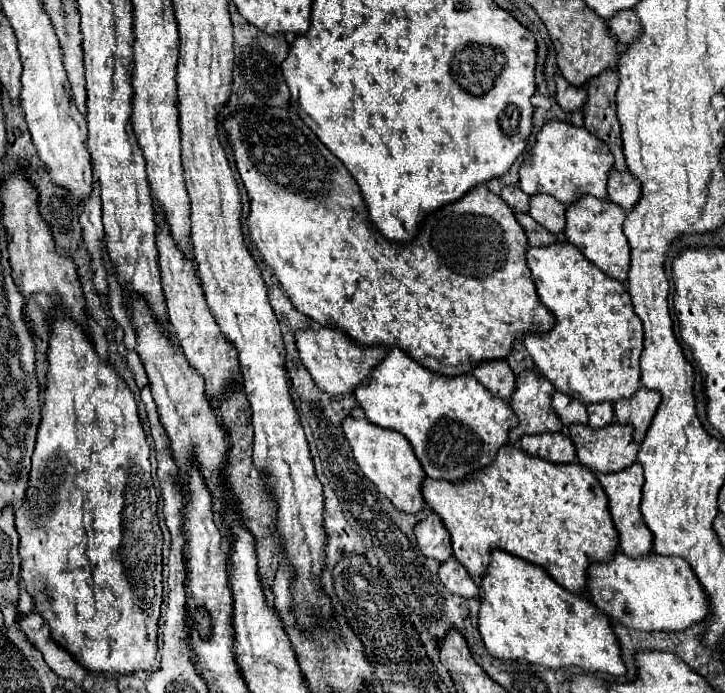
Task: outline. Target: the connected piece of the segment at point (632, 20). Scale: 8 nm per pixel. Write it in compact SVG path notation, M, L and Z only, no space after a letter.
M619 10L615 16L611 16L607 20L607 28L609 28L611 36L617 38L617 42L627 46L639 34L639 20L635 18L633 10Z

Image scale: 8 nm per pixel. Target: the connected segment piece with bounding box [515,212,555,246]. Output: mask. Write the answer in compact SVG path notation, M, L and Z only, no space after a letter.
M515 212L515 218L523 226L527 240L529 240L529 246L547 246L547 244L555 242L555 236L547 228L543 228L541 224L537 224L529 214Z

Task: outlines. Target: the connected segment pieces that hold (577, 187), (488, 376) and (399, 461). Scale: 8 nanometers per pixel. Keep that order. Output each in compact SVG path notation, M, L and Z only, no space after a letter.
M549 120L537 134L537 142L531 150L531 164L521 164L519 168L519 186L525 194L551 194L563 204L575 202L579 194L591 194L605 198L607 194L607 172L613 166L613 156L609 146L569 122Z
M483 360L473 370L473 376L495 396L509 400L509 394L515 390L515 374L505 360Z
M347 416L339 426L351 446L355 462L359 464L361 472L377 486L377 490L383 492L393 502L395 508L409 512L409 514L419 512L425 506L423 496L421 496L421 482L425 474L423 474L419 460L415 458L411 450L411 444L399 432L379 428L371 424L367 418Z

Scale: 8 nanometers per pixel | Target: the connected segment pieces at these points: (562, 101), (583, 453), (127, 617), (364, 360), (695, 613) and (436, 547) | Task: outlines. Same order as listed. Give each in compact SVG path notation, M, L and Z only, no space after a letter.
M559 72L555 74L555 84L557 84L557 102L565 112L575 112L583 108L583 102L587 100L585 88L571 86Z
M573 424L569 426L569 436L577 448L577 460L591 472L619 472L631 466L637 458L639 446L633 442L633 430L627 424L609 424L599 430L587 424Z
M59 310L59 318L53 322L53 334L49 342L49 378L45 390L45 404L41 410L41 424L37 430L35 452L31 458L31 472L25 498L21 506L15 510L15 528L19 532L19 556L21 556L21 580L25 590L31 594L35 602L35 610L51 628L51 638L63 646L79 664L95 674L123 676L139 670L149 670L155 662L157 654L157 628L163 604L163 534L157 522L157 490L151 480L151 464L149 464L149 444L145 440L145 432L141 428L137 416L137 404L133 400L131 390L123 382L123 378L115 372L111 364L103 364L91 344L91 340Z
M319 328L319 330L297 330L295 334L295 346L299 350L299 356L313 376L313 382L327 390L329 394L349 394L353 388L367 378L371 368L381 362L385 354L385 346L361 346L355 344L345 332L337 328Z
M617 550L609 562L593 562L587 570L587 594L607 616L619 620L627 628L645 632L679 632L705 620L709 614L705 592L691 566L683 558L659 556L655 552L631 558Z
M429 514L425 520L421 520L415 526L415 538L417 538L421 554L427 558L445 562L453 556L449 532L445 530L445 526L437 514Z

